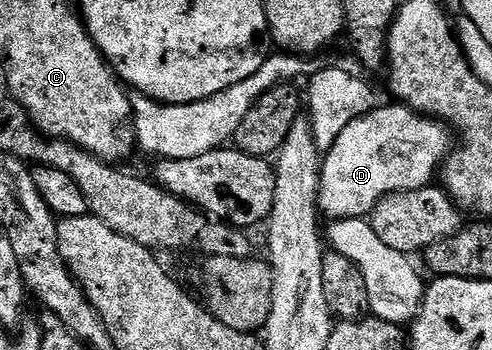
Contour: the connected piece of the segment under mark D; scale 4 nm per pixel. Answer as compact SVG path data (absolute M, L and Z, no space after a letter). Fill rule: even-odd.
M393 104L394 106L382 106L370 110L366 114L362 114L356 120L352 120L352 124L348 124L348 128L344 128L344 132L340 132L340 136L336 136L336 144L331 150L325 151L322 161L322 175L319 180L318 208L323 215L327 214L327 219L337 220L340 218L366 218L376 208L376 204L386 194L395 194L401 190L419 190L425 186L431 185L435 181L436 175L439 173L440 167L445 163L447 154L452 149L450 137L451 131L447 129L443 123L427 118L424 114L417 114L415 110L411 110L408 106L401 104Z

